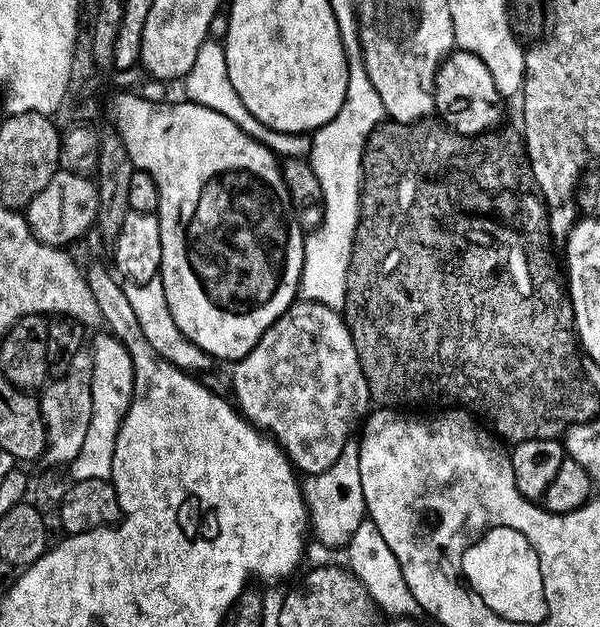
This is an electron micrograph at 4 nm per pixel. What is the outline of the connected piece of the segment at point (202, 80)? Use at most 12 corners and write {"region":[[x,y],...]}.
{"region":[[219,40],[198,47],[183,79],[189,101],[238,123],[250,139],[286,158],[303,136],[250,115],[230,87]]}

